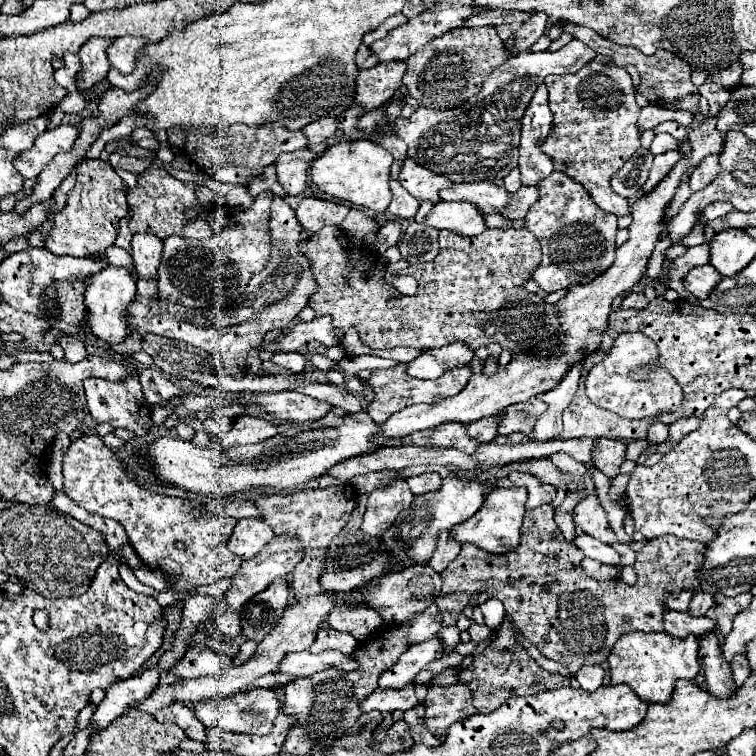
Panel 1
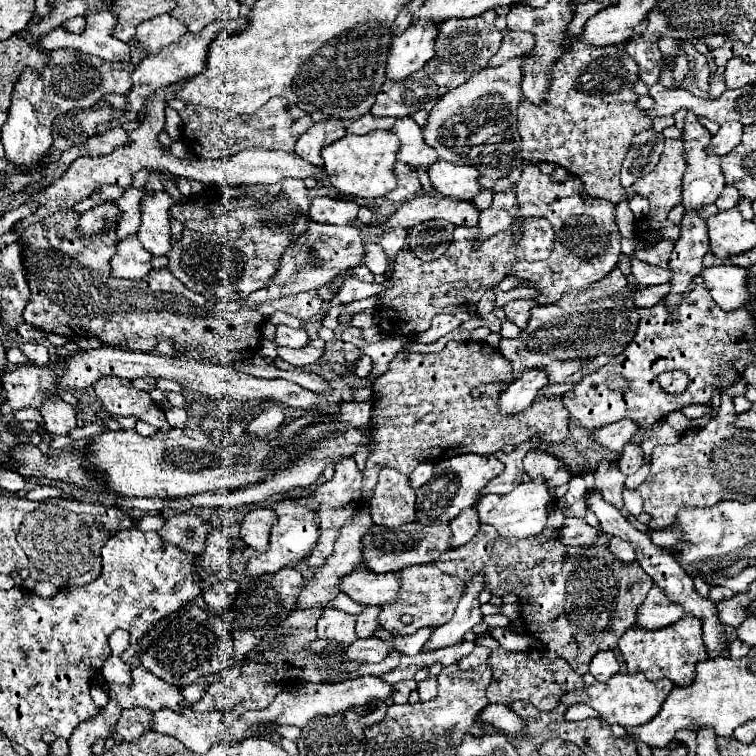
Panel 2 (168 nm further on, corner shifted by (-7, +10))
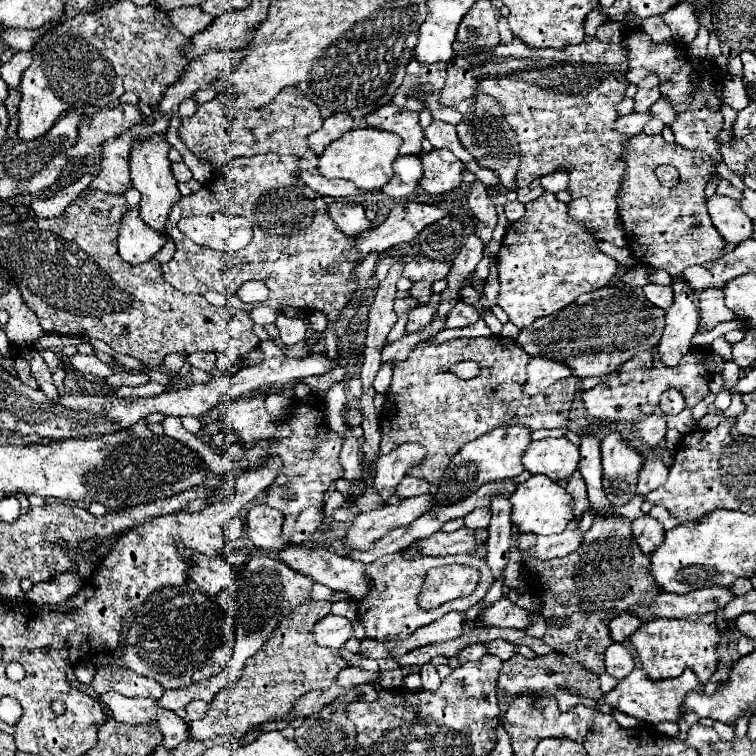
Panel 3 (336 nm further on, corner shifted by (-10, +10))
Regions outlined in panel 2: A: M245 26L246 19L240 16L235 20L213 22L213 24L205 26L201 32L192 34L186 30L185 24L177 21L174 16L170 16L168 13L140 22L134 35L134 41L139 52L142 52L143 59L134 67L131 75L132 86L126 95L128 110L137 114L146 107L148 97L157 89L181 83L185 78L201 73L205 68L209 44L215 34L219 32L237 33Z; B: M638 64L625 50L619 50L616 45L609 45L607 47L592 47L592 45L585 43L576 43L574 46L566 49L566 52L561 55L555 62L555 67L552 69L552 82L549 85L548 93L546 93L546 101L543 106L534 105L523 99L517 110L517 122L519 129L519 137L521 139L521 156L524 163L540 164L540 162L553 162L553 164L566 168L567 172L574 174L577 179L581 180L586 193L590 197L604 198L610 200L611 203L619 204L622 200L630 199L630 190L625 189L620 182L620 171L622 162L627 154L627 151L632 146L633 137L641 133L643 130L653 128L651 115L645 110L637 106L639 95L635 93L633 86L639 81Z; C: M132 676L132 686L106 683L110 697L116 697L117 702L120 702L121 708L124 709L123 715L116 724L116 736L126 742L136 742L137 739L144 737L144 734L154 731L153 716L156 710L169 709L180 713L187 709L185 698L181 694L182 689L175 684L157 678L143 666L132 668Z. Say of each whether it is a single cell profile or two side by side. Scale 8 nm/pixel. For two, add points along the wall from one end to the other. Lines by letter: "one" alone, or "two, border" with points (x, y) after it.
A: two, border (187, 30), (177, 41), (164, 46), (154, 55), (143, 56)
B: one
C: two, border (124, 709), (135, 705), (142, 705), (153, 713)

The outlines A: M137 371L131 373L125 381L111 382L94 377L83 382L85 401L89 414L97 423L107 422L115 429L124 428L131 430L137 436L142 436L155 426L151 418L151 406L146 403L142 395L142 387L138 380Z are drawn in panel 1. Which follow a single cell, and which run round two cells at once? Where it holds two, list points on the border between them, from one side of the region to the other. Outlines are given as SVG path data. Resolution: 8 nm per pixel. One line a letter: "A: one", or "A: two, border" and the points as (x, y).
A: one

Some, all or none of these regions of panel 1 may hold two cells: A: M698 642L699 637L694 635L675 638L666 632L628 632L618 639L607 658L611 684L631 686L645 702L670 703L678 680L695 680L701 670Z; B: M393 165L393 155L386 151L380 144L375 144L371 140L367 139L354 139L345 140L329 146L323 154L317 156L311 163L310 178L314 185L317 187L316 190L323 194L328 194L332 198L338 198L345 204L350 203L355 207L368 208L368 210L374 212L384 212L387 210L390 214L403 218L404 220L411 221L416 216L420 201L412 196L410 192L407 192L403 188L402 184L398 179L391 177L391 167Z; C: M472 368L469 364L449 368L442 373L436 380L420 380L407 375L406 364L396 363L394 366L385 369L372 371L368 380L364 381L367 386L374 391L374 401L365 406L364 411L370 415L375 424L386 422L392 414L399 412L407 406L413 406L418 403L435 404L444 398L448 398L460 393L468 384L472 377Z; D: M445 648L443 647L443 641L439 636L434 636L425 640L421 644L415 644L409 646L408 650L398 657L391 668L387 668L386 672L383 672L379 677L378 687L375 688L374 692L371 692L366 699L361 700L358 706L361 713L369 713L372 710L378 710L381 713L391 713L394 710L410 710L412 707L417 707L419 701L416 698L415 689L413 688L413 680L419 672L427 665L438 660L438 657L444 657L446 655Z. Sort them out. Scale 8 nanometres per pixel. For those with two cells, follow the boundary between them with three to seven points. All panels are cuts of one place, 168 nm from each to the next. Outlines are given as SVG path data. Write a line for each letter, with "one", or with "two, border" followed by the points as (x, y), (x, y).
A: one
B: two, border (391, 177), (388, 180), (391, 197), (387, 209)
C: one
D: two, border (412, 683), (409, 682), (397, 688), (378, 687)

